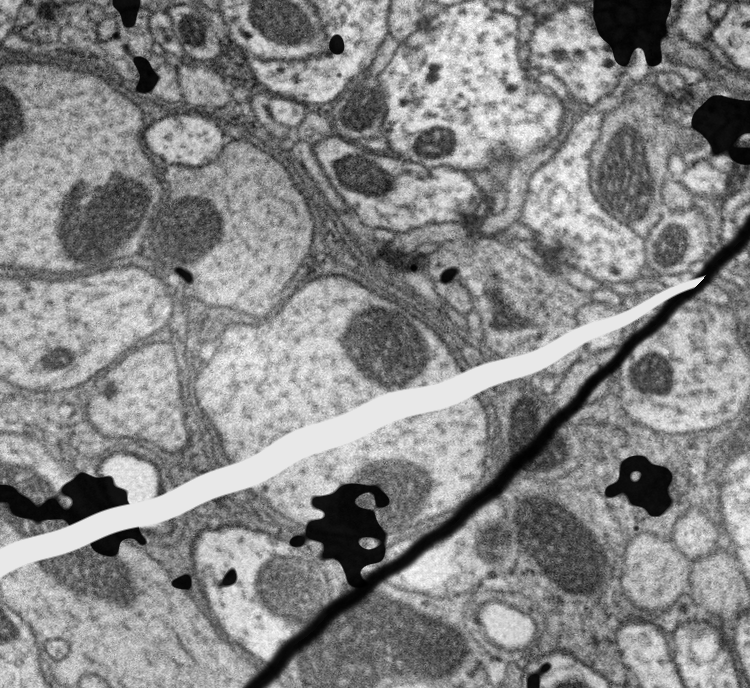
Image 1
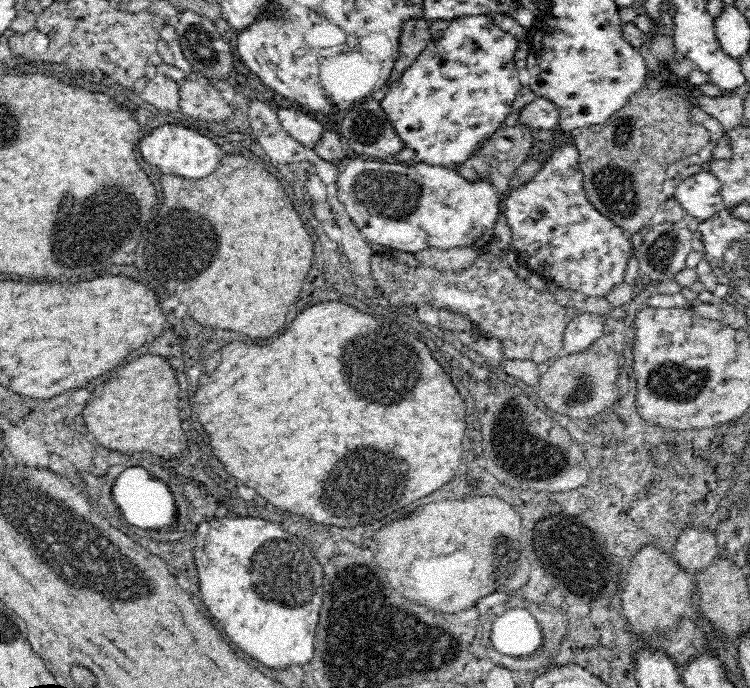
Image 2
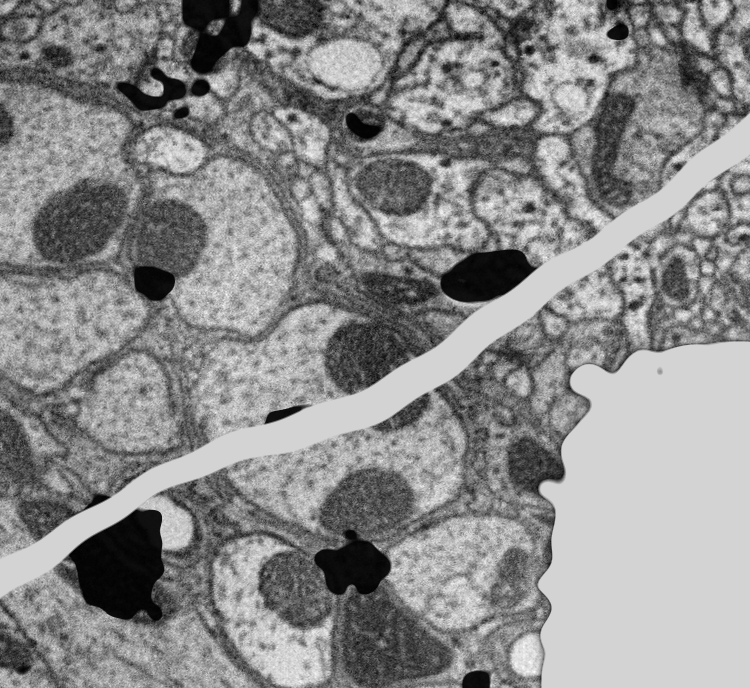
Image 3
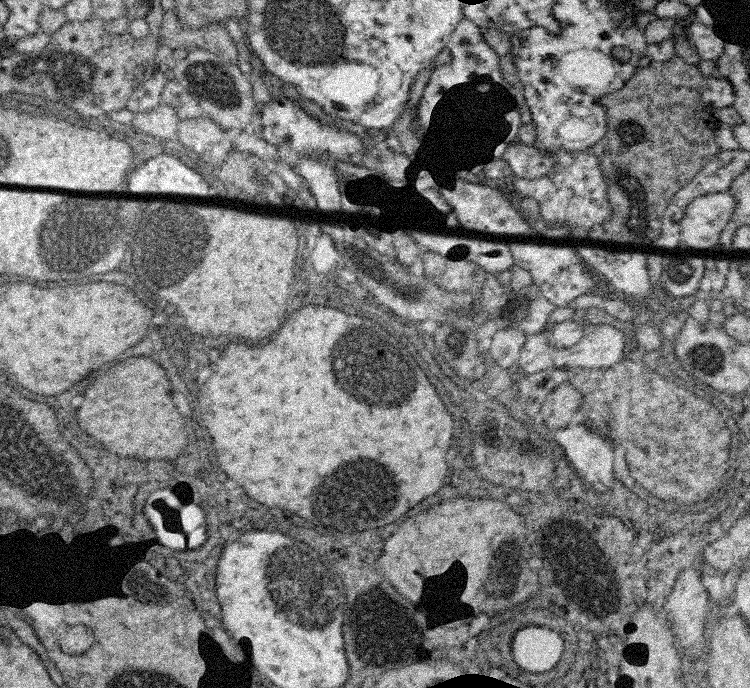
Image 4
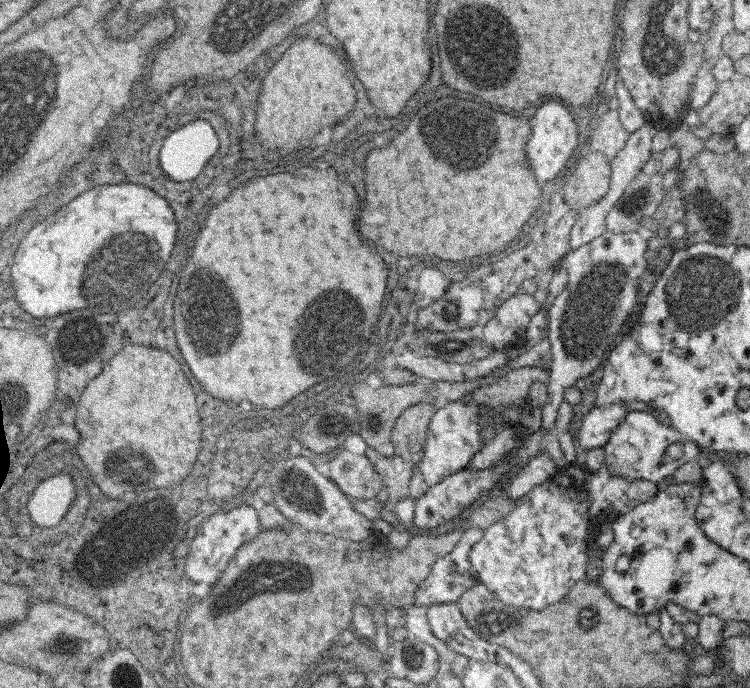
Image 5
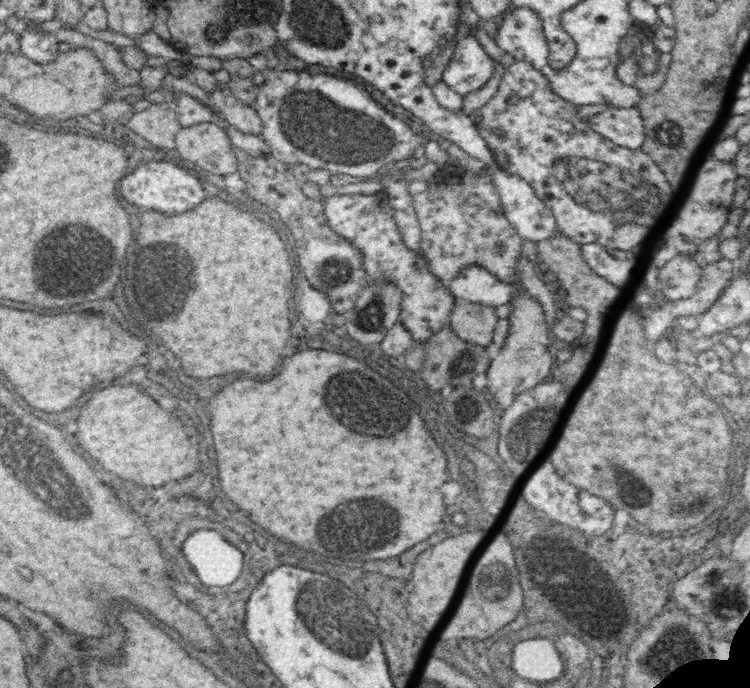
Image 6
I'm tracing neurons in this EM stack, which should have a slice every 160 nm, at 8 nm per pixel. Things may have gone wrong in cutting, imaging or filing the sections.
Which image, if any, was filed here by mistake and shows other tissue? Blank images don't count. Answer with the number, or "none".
none

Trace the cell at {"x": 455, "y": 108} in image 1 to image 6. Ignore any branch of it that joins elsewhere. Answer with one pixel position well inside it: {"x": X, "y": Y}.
{"x": 471, "y": 68}

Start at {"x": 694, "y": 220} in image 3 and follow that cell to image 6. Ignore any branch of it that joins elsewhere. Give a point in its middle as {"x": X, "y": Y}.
{"x": 702, "y": 202}

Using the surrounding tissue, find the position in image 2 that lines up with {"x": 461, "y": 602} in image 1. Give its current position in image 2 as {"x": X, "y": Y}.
{"x": 468, "y": 606}

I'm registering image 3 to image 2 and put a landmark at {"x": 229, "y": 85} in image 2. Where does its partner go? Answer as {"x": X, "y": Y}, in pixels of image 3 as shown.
{"x": 222, "y": 73}

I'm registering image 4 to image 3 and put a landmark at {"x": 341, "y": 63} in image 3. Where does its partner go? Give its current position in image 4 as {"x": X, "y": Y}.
{"x": 347, "y": 86}

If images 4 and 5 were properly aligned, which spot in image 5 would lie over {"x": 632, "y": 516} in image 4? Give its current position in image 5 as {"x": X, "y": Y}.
{"x": 185, "y": 592}

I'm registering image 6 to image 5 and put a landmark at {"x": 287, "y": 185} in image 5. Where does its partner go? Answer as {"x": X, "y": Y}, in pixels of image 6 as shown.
{"x": 228, "y": 443}

